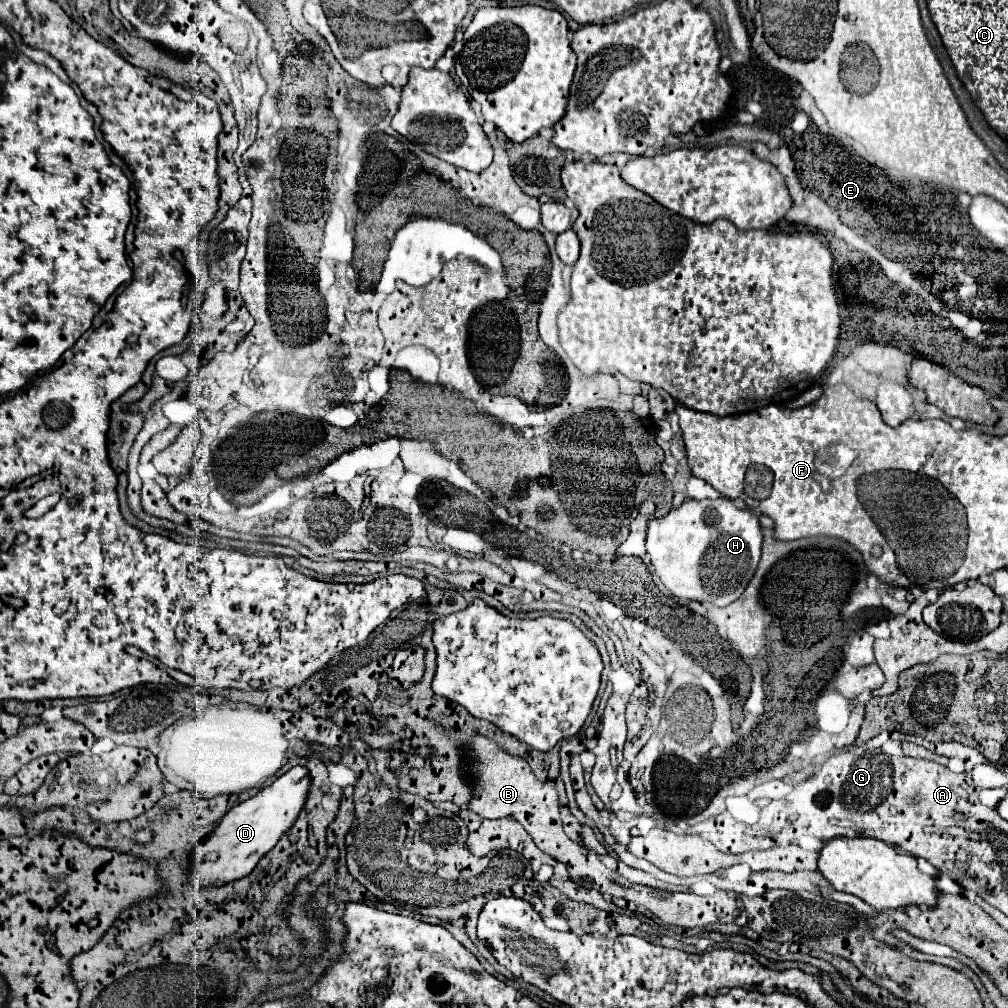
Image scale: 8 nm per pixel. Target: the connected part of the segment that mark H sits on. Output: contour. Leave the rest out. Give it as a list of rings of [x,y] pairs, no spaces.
[[[687,498],[679,508],[671,510],[667,516],[653,518],[647,530],[647,554],[653,572],[659,576],[659,580],[667,582],[669,590],[681,590],[681,594],[687,594],[687,600],[709,602],[715,606],[727,606],[741,596],[759,564],[761,542],[763,532],[759,520],[747,508],[737,508],[735,502],[729,498],[701,502]]]

